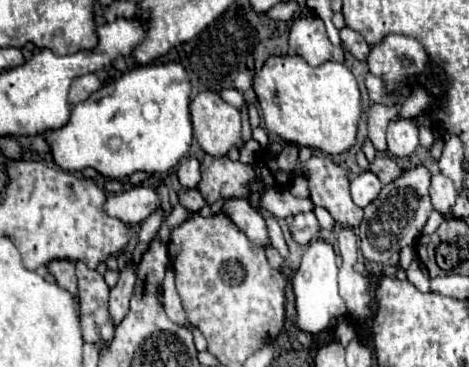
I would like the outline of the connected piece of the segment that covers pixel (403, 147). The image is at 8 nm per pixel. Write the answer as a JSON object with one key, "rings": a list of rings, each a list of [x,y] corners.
{"rings":[[[396,115],[390,123],[388,123],[388,131],[386,131],[386,139],[388,139],[388,153],[394,157],[408,157],[416,151],[418,147],[418,125],[414,123],[414,119],[404,119],[400,115]]]}

